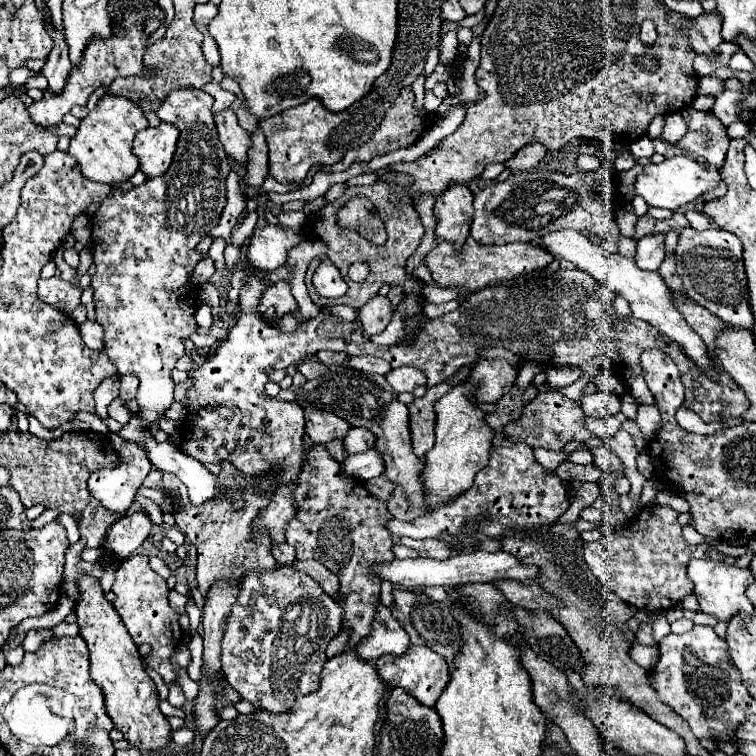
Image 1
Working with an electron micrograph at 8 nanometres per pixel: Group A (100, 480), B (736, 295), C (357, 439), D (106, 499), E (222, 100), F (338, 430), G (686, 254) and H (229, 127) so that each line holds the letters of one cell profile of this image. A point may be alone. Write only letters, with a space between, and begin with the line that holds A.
A D
B G
C
E
F
H

